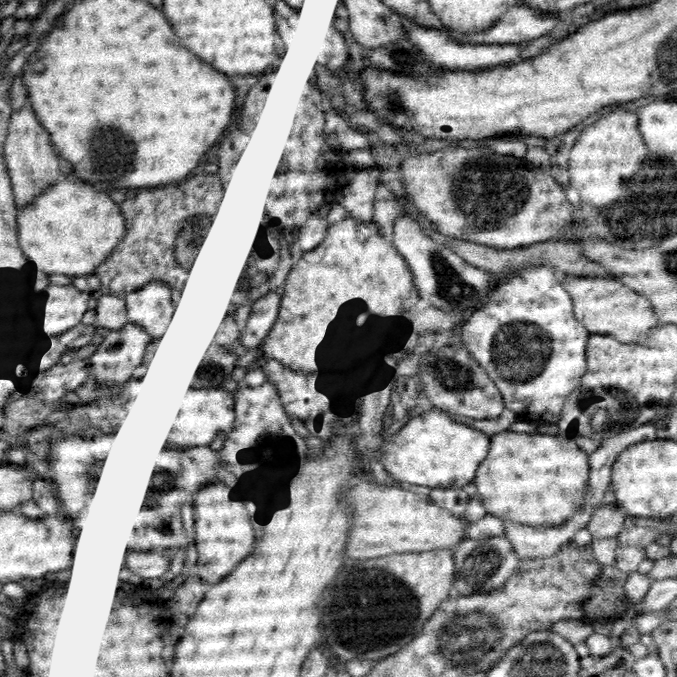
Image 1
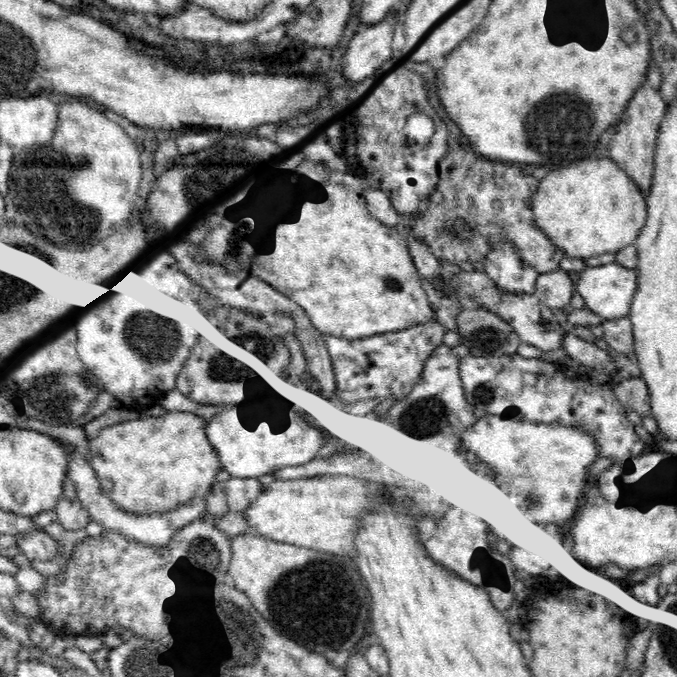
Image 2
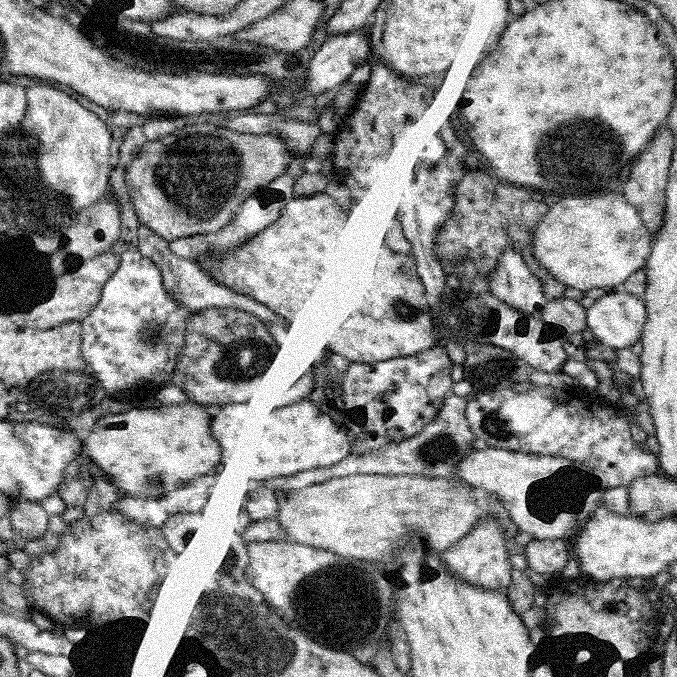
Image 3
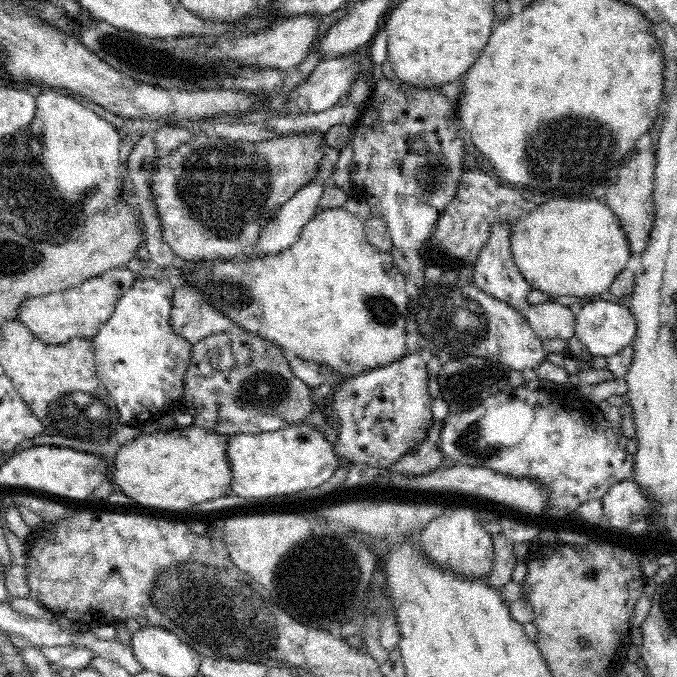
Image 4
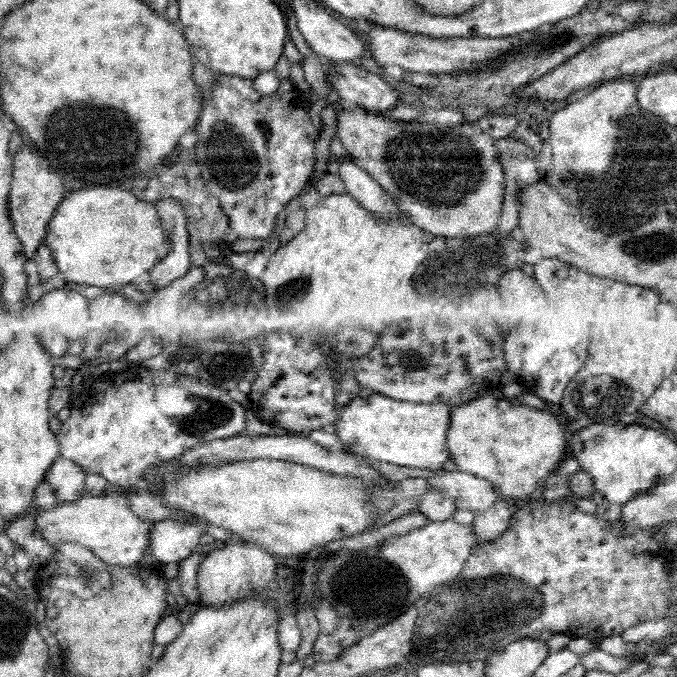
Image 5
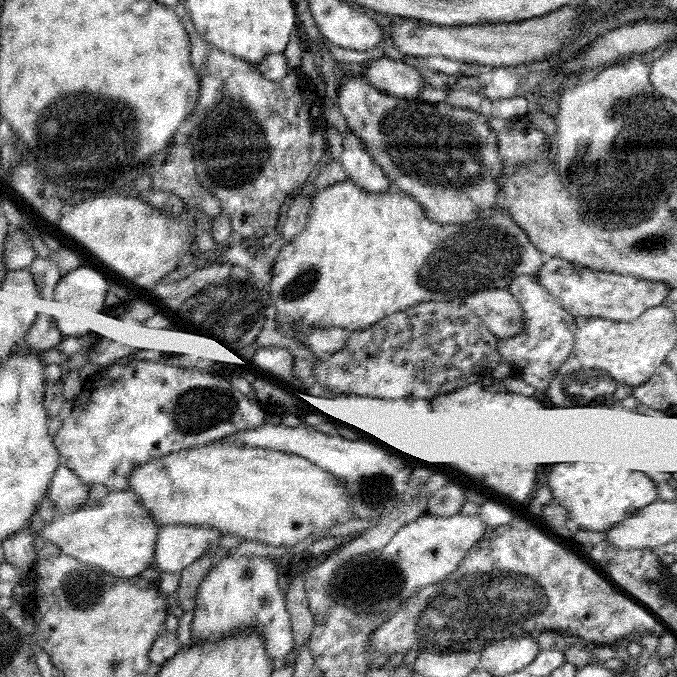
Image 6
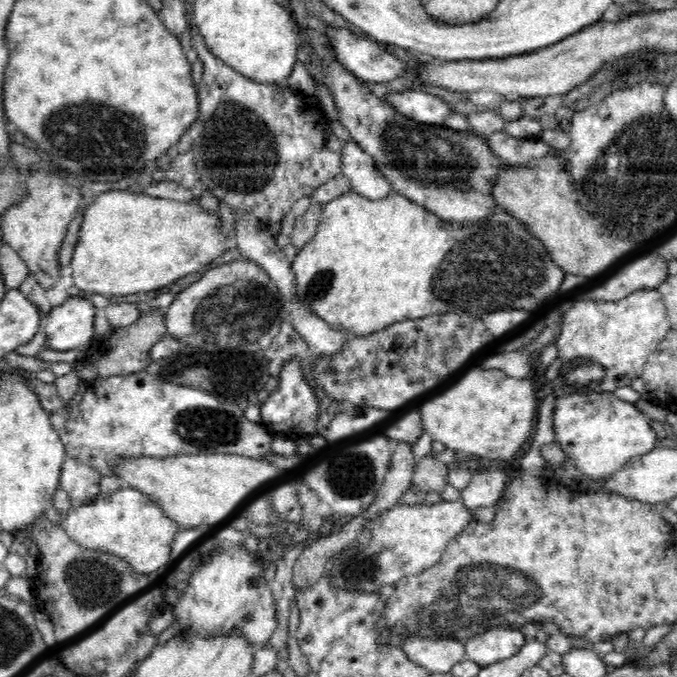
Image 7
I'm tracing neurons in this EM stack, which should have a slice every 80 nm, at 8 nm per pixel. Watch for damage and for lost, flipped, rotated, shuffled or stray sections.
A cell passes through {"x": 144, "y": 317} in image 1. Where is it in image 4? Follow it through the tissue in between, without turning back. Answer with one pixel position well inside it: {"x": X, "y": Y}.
{"x": 494, "y": 272}

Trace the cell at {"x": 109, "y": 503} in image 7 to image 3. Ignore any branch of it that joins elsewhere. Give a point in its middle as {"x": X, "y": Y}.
{"x": 613, "y": 546}

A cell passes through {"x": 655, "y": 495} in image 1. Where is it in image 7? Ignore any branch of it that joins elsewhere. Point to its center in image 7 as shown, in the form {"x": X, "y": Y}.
{"x": 602, "y": 433}

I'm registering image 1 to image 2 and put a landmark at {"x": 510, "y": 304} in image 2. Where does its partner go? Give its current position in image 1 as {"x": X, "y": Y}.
{"x": 151, "y": 323}

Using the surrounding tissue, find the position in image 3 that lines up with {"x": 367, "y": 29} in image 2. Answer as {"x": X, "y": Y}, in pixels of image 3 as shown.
{"x": 348, "y": 28}

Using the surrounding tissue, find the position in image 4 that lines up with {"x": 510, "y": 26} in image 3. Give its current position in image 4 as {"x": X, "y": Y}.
{"x": 499, "y": 28}

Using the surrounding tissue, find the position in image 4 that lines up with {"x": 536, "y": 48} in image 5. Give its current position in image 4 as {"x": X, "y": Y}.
{"x": 131, "y": 53}

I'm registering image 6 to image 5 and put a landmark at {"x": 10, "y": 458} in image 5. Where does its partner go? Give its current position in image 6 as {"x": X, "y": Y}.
{"x": 4, "y": 473}

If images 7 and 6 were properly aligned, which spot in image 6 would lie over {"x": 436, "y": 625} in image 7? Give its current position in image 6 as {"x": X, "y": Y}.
{"x": 450, "y": 630}

